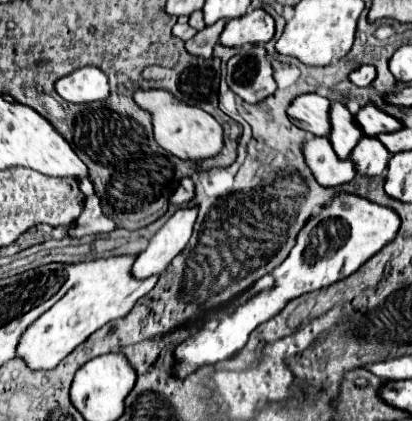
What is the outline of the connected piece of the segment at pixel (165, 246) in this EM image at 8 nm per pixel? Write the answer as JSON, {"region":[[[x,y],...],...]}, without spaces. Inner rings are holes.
{"region":[[[199,207],[177,209],[173,217],[155,233],[147,249],[139,253],[139,257],[133,263],[133,275],[139,279],[161,275],[173,261],[173,257],[179,255],[187,245],[197,213]]]}

